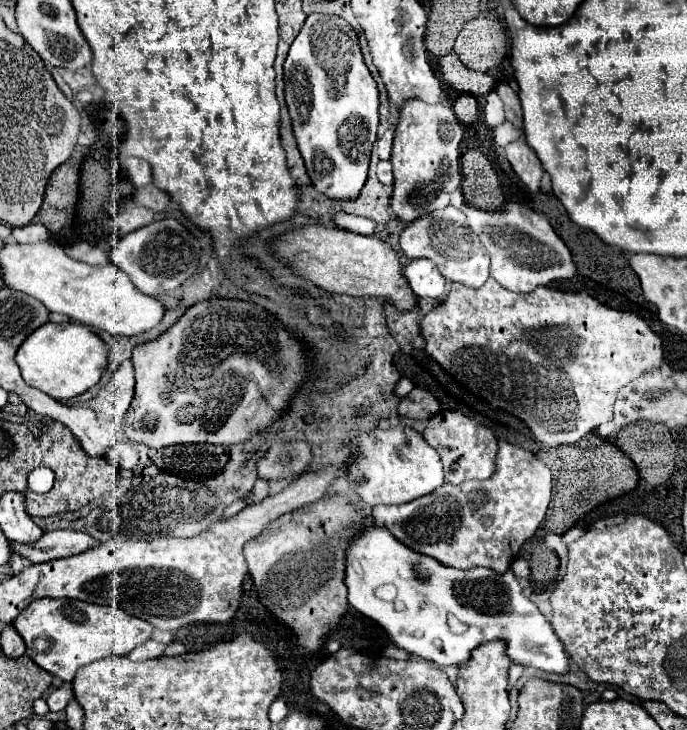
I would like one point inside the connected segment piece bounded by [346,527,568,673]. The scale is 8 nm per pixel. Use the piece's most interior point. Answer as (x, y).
(412, 596)

